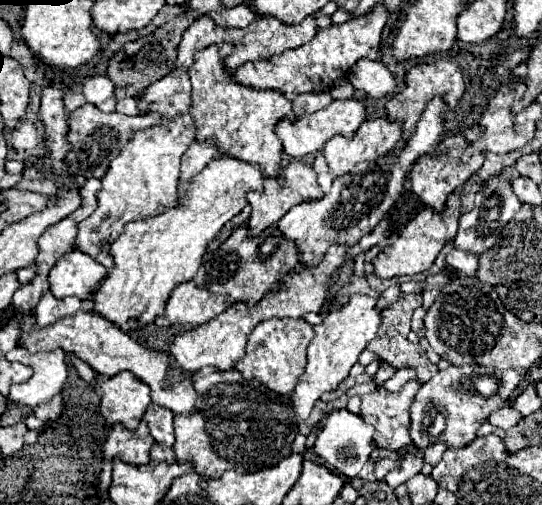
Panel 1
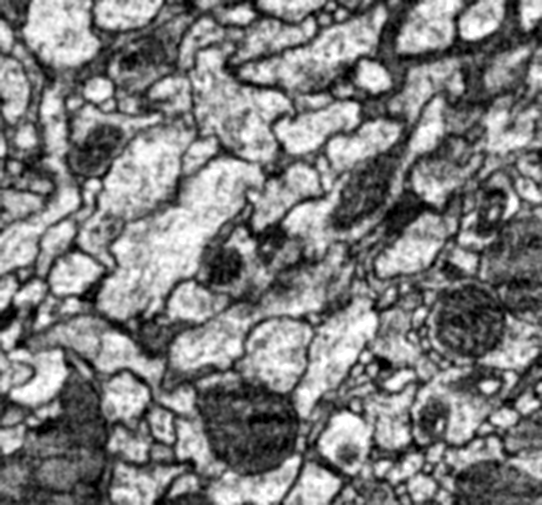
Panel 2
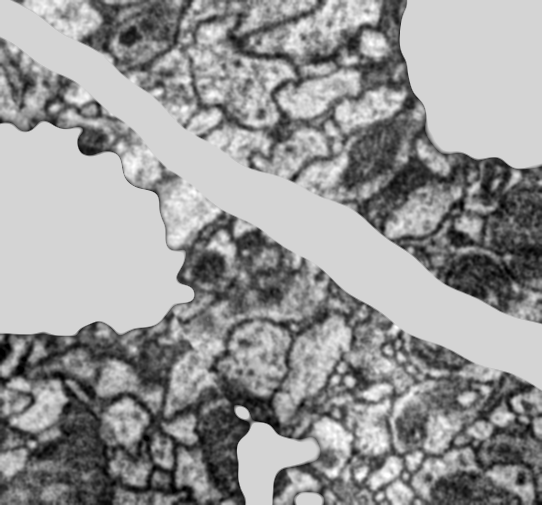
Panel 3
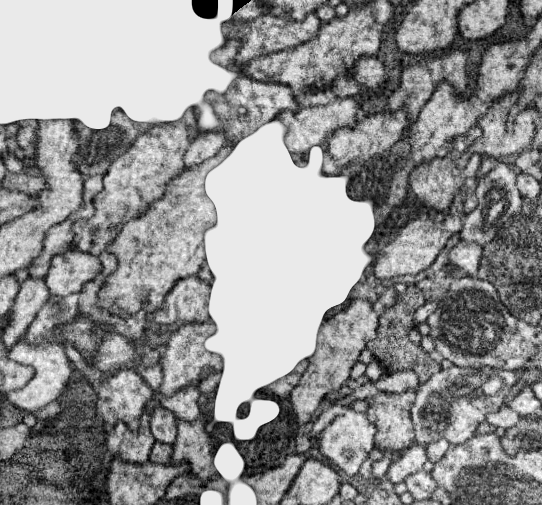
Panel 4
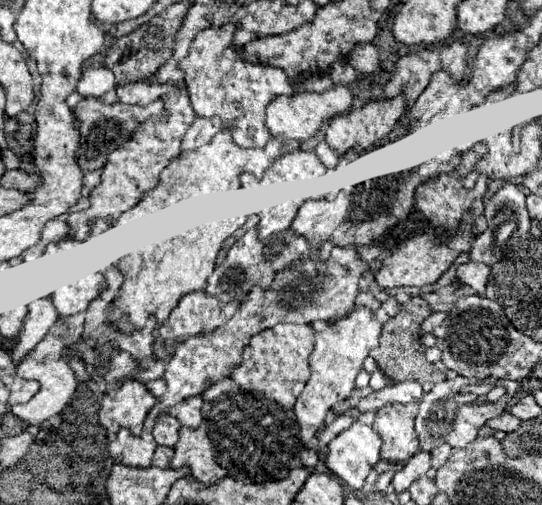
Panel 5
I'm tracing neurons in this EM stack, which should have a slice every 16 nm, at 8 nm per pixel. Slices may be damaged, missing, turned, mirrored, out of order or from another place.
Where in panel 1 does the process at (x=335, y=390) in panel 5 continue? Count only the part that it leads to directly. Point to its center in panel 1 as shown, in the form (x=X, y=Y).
(x=337, y=344)

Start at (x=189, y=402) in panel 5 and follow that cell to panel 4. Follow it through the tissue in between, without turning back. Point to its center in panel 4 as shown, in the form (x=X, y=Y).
(x=186, y=406)

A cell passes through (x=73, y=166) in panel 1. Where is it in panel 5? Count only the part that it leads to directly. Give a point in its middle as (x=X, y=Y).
(x=104, y=128)

